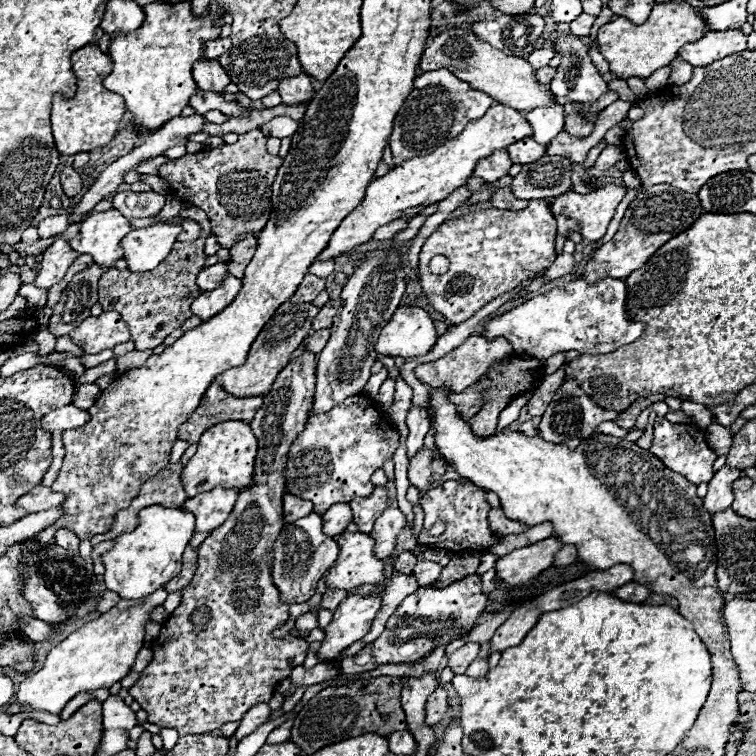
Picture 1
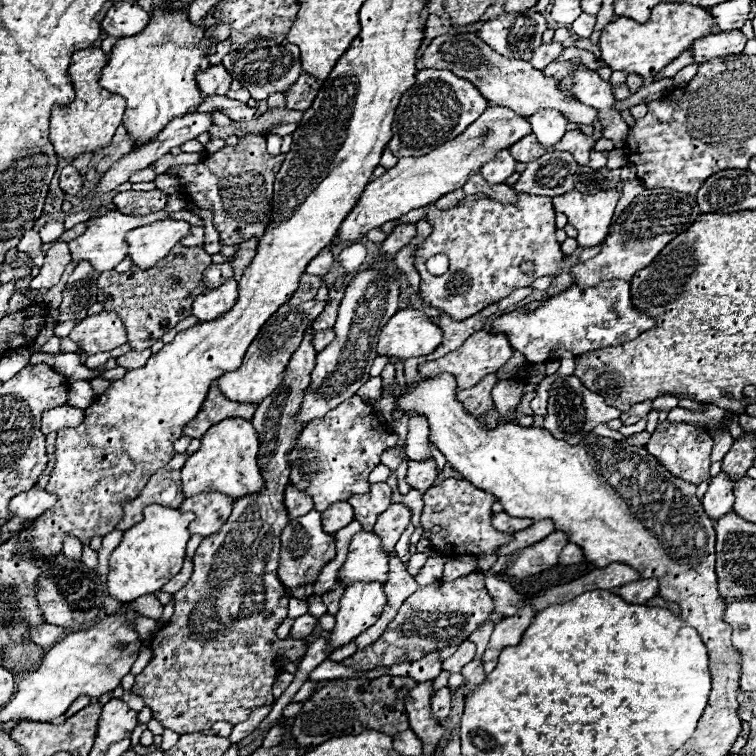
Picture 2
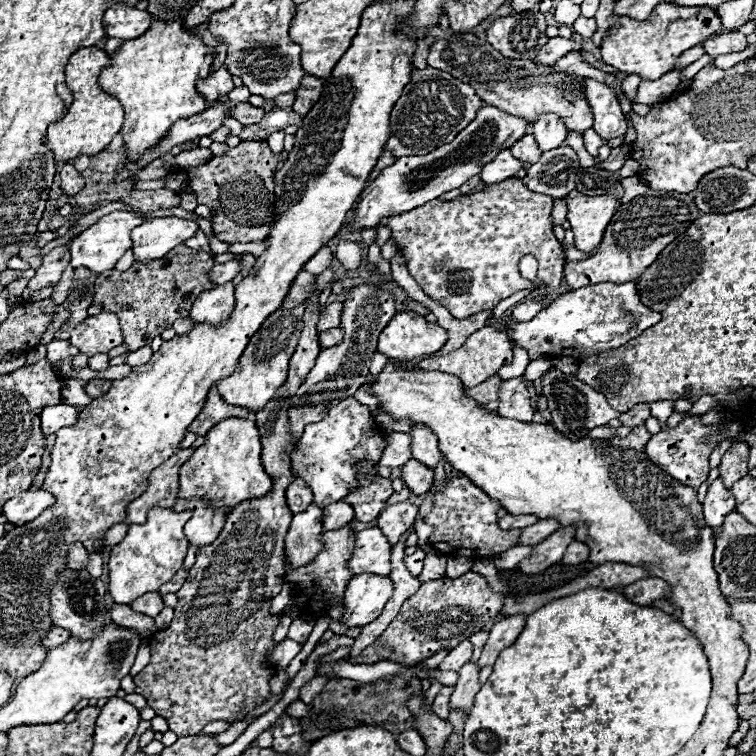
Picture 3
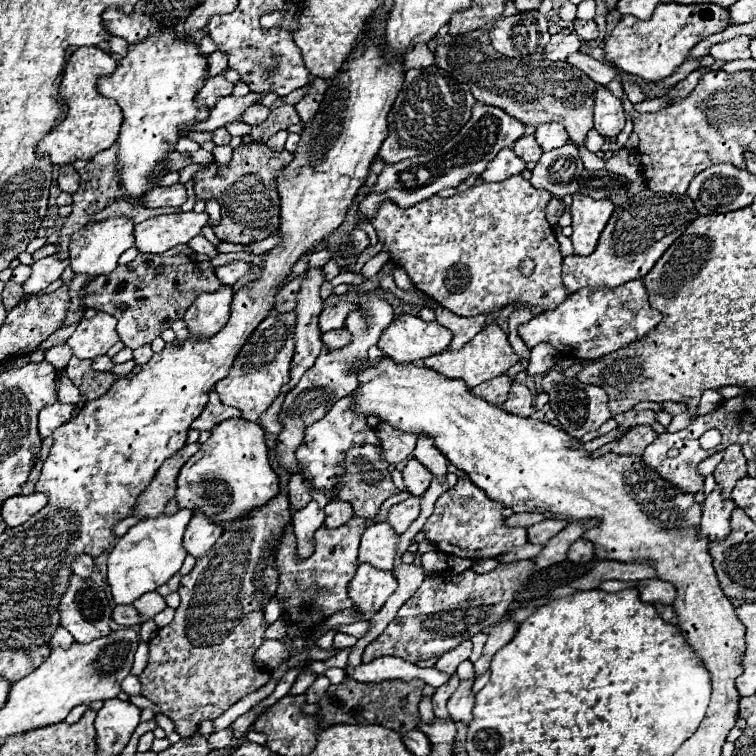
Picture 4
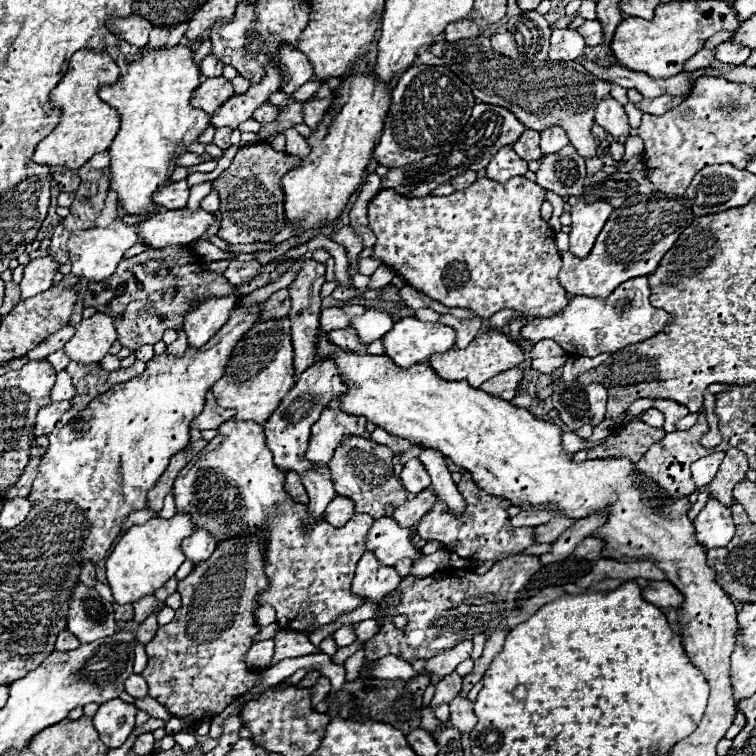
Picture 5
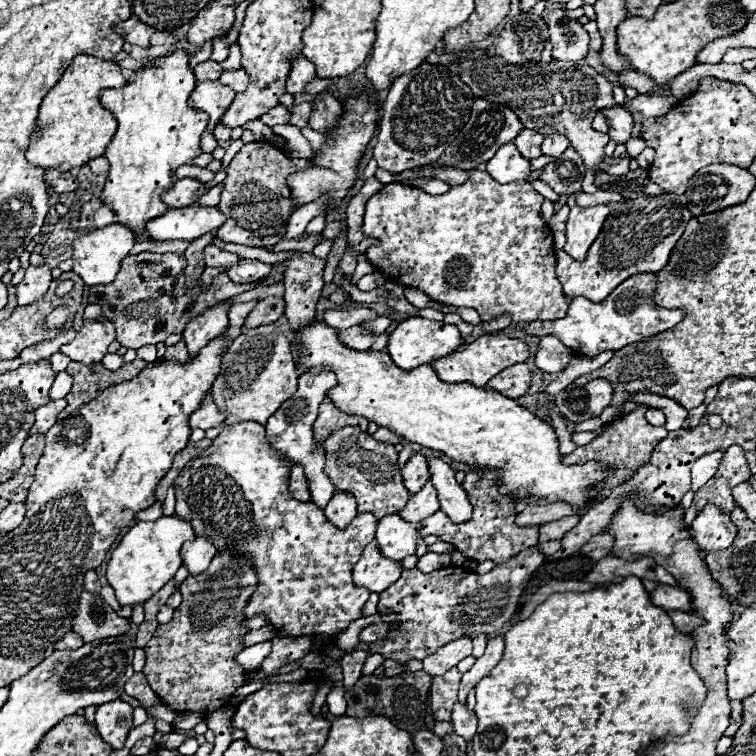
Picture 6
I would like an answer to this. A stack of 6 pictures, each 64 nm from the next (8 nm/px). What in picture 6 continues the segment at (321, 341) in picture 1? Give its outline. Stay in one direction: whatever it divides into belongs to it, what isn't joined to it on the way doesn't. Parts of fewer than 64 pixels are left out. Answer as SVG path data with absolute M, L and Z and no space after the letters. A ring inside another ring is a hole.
M352 328L352 330L340 330L340 340L344 340L346 346L350 348L356 348L356 350L370 350L372 344L376 342L378 334L372 334L368 332L366 328Z

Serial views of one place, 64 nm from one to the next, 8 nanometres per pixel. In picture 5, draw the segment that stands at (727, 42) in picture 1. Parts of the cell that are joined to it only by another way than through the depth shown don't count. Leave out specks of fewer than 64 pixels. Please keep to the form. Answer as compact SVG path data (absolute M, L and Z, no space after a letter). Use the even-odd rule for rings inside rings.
M720 44L716 48L716 56L724 64L744 64L750 52L752 50L748 46L740 46L740 44Z

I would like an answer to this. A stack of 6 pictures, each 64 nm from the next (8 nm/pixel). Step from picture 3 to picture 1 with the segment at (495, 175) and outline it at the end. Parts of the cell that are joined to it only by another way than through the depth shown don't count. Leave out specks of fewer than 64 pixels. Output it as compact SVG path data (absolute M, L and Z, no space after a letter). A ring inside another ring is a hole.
M496 150L496 154L484 158L484 162L478 162L478 166L474 170L474 176L484 178L486 182L496 182L502 176L508 176L510 168L512 168L512 160L510 160L508 152L506 150Z

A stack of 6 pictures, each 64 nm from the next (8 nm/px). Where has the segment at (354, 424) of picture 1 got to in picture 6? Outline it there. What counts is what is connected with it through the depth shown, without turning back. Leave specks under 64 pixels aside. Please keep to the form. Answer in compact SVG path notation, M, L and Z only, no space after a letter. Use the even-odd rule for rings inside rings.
M326 398L320 404L320 414L314 422L314 432L320 440L326 440L332 430L338 430L338 426L346 426L346 424L362 424L362 430L368 428L368 420L364 416L344 414L340 410L336 410L336 406Z

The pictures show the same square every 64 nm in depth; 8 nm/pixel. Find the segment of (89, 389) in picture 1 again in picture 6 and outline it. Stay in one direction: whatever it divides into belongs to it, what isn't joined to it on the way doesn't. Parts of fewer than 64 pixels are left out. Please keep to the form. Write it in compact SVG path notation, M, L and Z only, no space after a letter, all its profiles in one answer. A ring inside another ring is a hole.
M60 372L56 376L56 380L54 380L52 390L50 390L50 398L52 400L60 400L60 398L64 398L70 392L70 388L72 388L72 376L66 374L66 372Z

